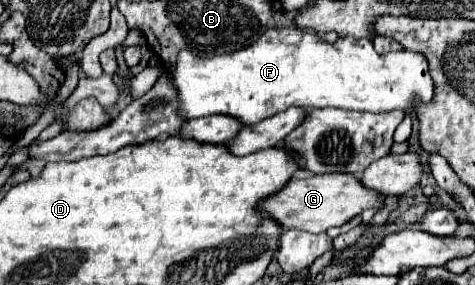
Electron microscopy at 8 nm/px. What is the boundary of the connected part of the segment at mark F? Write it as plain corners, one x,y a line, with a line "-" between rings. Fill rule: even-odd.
271,27
267,29
257,43
235,51
221,53
209,59
193,55
189,49
181,49
177,55
177,65
169,73
171,85
177,91
179,115
183,119
195,119
205,115
229,115
243,125
255,125
275,113
281,113
289,107
337,107
347,111
371,111
385,113
393,109
403,109
413,113
413,101
419,97
423,103
429,103
433,97
433,81
429,77
429,65
425,57
411,51
397,51
387,55
377,55
371,41
345,37
335,43
321,41
313,33
305,33
299,27

